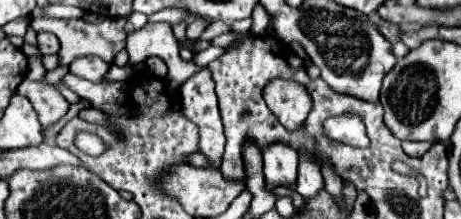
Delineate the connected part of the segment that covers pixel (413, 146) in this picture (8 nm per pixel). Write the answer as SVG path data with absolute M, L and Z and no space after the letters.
M402 141L402 149L410 157L422 157L432 143L416 143L416 141Z

